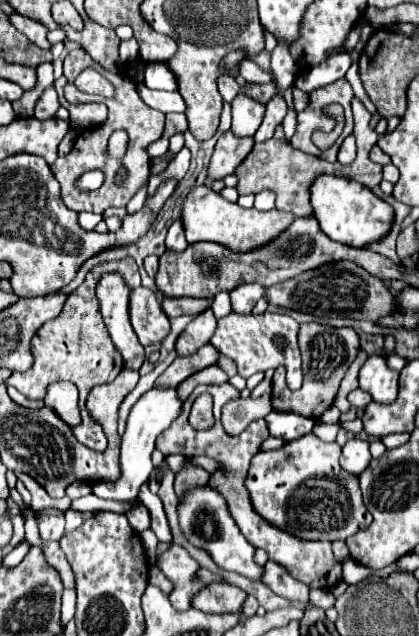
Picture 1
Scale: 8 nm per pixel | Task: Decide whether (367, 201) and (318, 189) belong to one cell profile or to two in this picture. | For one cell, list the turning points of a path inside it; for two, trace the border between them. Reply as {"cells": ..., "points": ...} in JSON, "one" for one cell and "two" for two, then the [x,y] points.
{"cells":"one","points":[[327,193]]}

